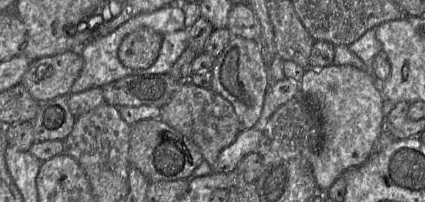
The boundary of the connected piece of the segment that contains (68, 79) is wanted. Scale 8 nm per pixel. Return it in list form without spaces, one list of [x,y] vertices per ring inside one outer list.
[[[80,51],[43,57],[32,61],[21,84],[38,102],[46,102],[59,96],[68,96],[79,77],[84,60]]]

